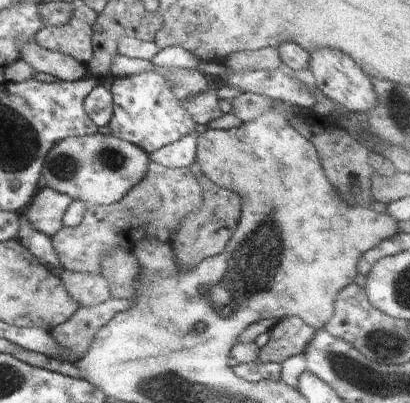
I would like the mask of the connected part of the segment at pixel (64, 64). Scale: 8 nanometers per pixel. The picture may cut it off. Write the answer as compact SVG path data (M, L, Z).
M35 39L20 47L20 60L32 65L37 73L47 73L62 81L80 81L87 76L86 66L80 65L74 57L60 51L48 51Z

